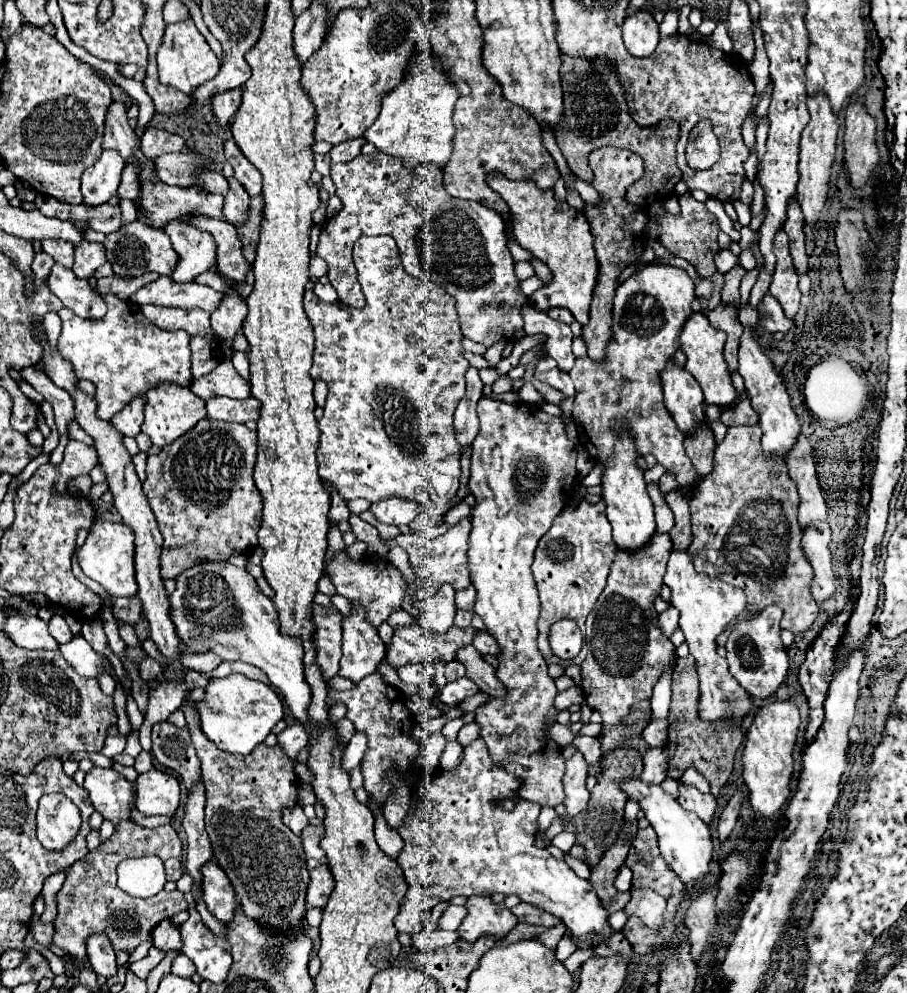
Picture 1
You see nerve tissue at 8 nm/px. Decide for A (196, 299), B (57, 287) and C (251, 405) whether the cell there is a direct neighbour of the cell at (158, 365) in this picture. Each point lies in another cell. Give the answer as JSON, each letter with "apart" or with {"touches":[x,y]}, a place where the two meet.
{"A":{"touches":[134,302]},"B":{"touches":[89,318]},"C":"apart"}

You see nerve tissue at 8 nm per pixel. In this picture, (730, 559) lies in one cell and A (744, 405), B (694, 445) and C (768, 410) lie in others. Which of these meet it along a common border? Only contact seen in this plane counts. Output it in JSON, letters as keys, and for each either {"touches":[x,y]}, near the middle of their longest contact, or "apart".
{"A":{"touches":[742,424]},"B":{"touches":[713,464]},"C":{"touches":[761,442]}}

